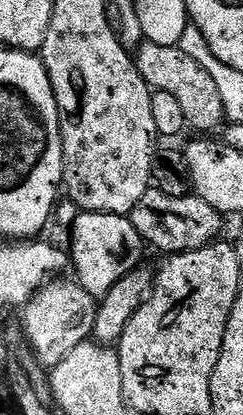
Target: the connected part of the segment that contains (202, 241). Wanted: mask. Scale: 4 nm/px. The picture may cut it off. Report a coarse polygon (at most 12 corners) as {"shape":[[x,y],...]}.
{"shape":[[155,186],[130,214],[145,245],[193,252],[225,217],[210,202]]}

